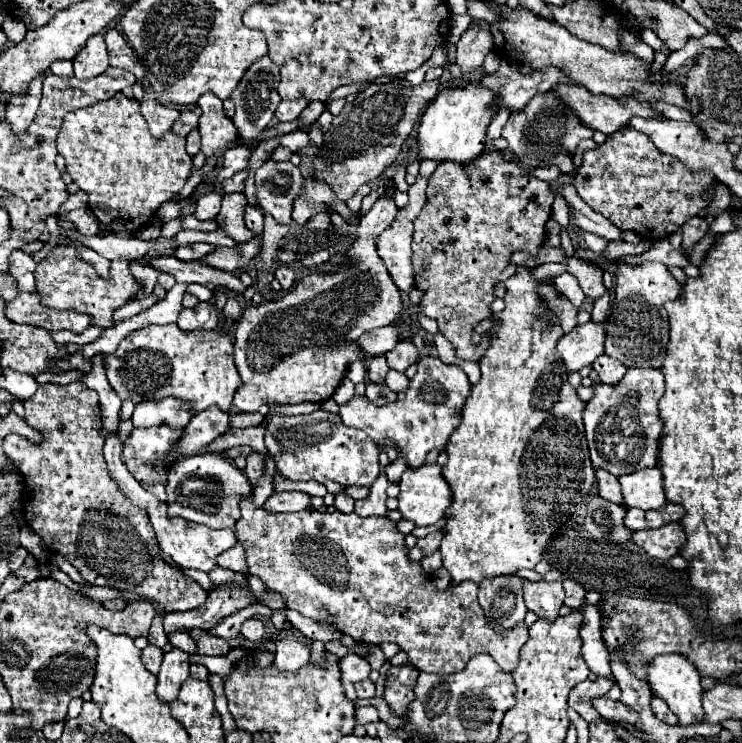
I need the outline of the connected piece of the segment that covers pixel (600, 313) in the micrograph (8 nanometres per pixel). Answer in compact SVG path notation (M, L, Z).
M604 293L600 295L598 301L594 301L594 307L592 307L592 319L596 323L602 323L606 313L608 313L608 307L610 307L610 293Z

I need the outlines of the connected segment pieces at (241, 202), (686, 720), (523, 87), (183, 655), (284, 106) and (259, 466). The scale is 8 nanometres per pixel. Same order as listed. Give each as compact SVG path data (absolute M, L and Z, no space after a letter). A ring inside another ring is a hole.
M230 193L222 197L220 215L216 217L218 229L228 233L234 241L246 243L252 241L256 235L252 235L244 225L244 209L248 201L244 193Z
M666 653L656 655L646 669L646 683L650 685L650 691L654 697L660 697L666 701L670 711L680 719L680 725L692 725L702 721L702 701L700 701L700 673L694 663L690 663L686 657L678 653Z
M502 59L500 69L492 75L486 75L480 83L500 95L500 109L520 111L536 93L544 93L548 89L554 89L556 85L564 85L564 83L568 85L574 81L554 67L538 69L532 71L530 75L522 75L516 71L516 67L510 61Z
M172 649L168 653L164 653L164 661L158 673L158 697L164 703L170 703L172 699L176 699L176 693L180 691L180 685L184 683L184 677L190 675L188 667L190 667L190 653L182 651L182 649Z
M300 99L300 101L280 101L280 105L276 109L276 119L278 121L294 121L304 111L306 105L308 105L308 101L304 101L304 99Z
M256 451L252 455L248 455L246 457L246 469L244 469L244 473L246 473L248 481L252 483L252 487L256 487L258 481L260 481L260 477L264 475L264 457L260 453L256 453Z

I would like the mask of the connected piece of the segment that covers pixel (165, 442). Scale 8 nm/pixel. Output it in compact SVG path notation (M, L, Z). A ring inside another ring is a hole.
M168 425L148 427L148 429L132 429L132 433L124 441L122 449L122 463L128 467L132 477L148 491L152 491L160 501L166 501L166 483L168 483L168 469L180 459L180 451L176 443L184 435L184 429L170 429Z

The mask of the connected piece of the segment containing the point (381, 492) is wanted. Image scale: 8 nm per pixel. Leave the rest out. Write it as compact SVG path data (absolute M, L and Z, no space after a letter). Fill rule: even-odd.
M384 473L378 475L378 479L372 483L370 487L370 495L362 501L356 501L356 509L354 513L360 517L370 517L370 515L386 515L386 487L388 487L388 479Z

